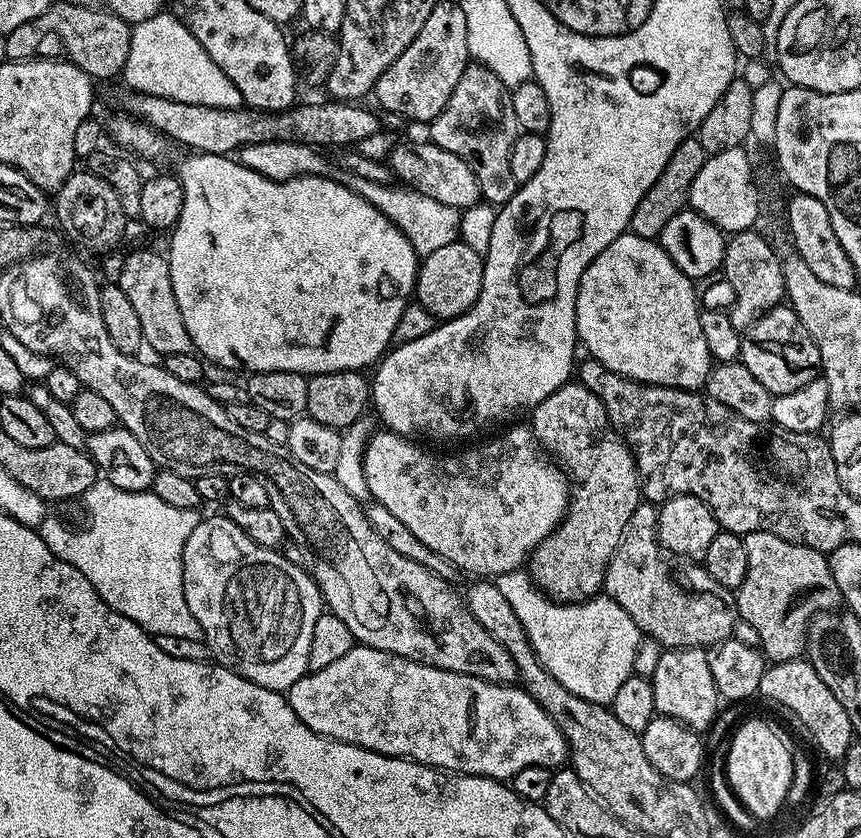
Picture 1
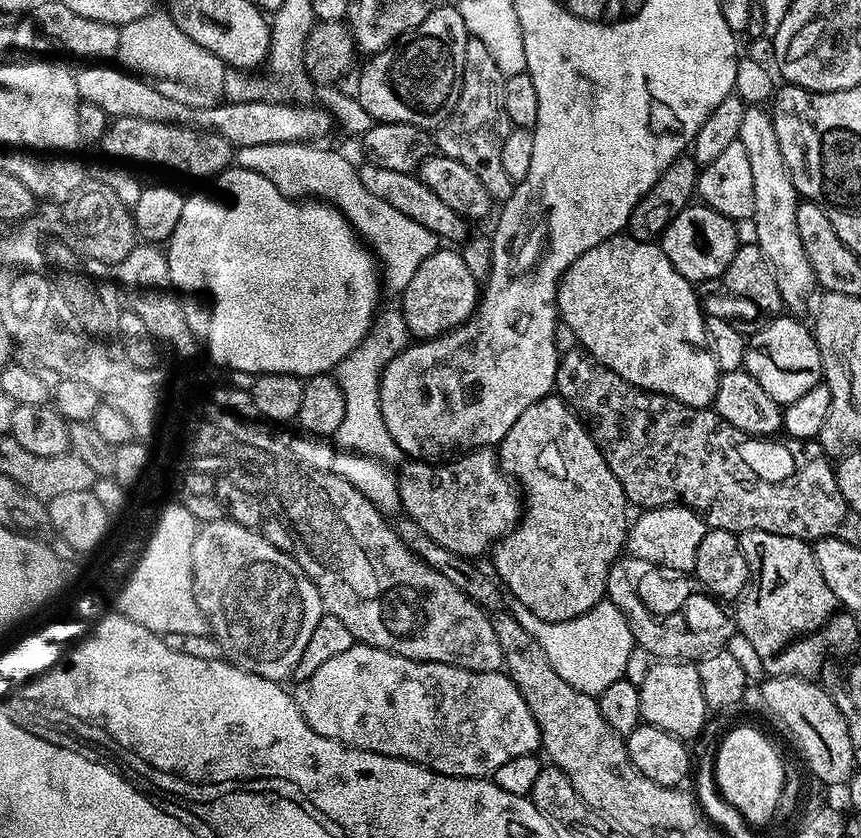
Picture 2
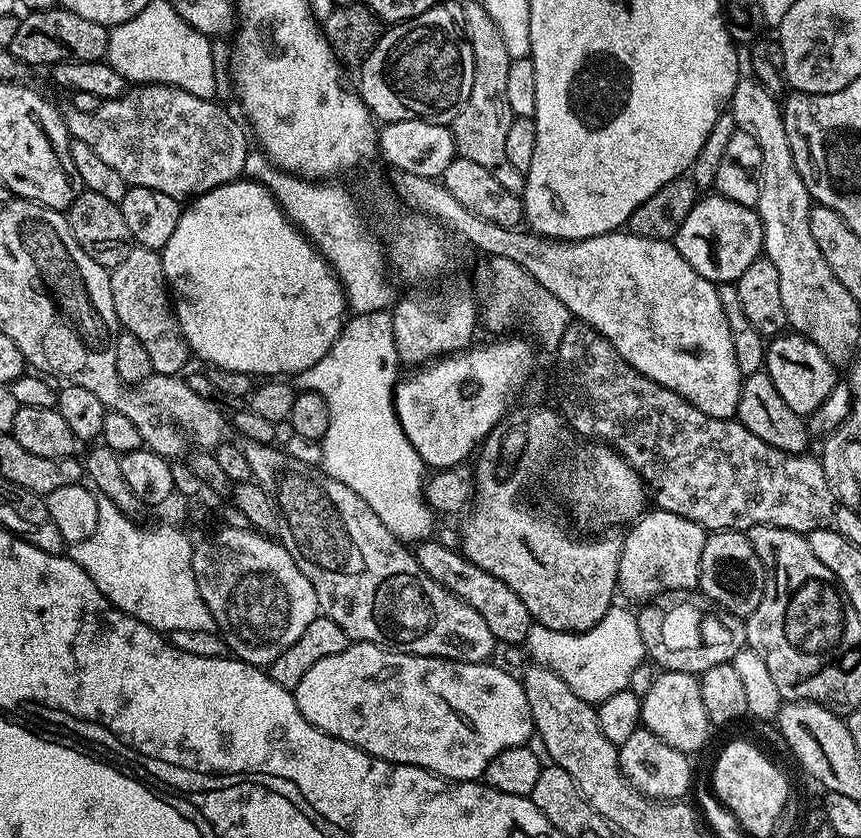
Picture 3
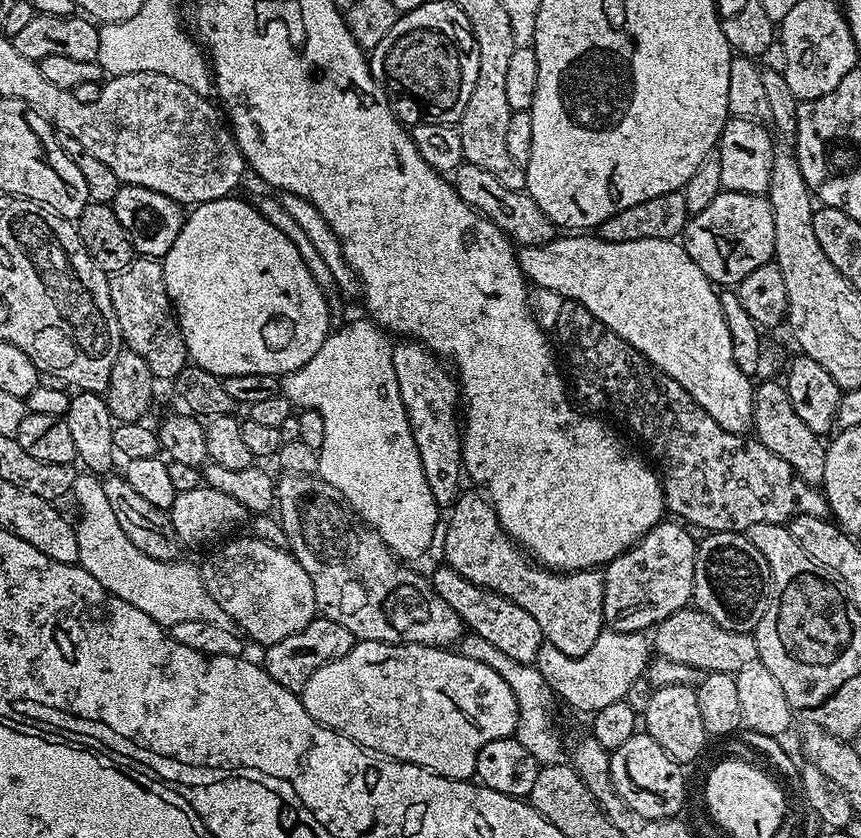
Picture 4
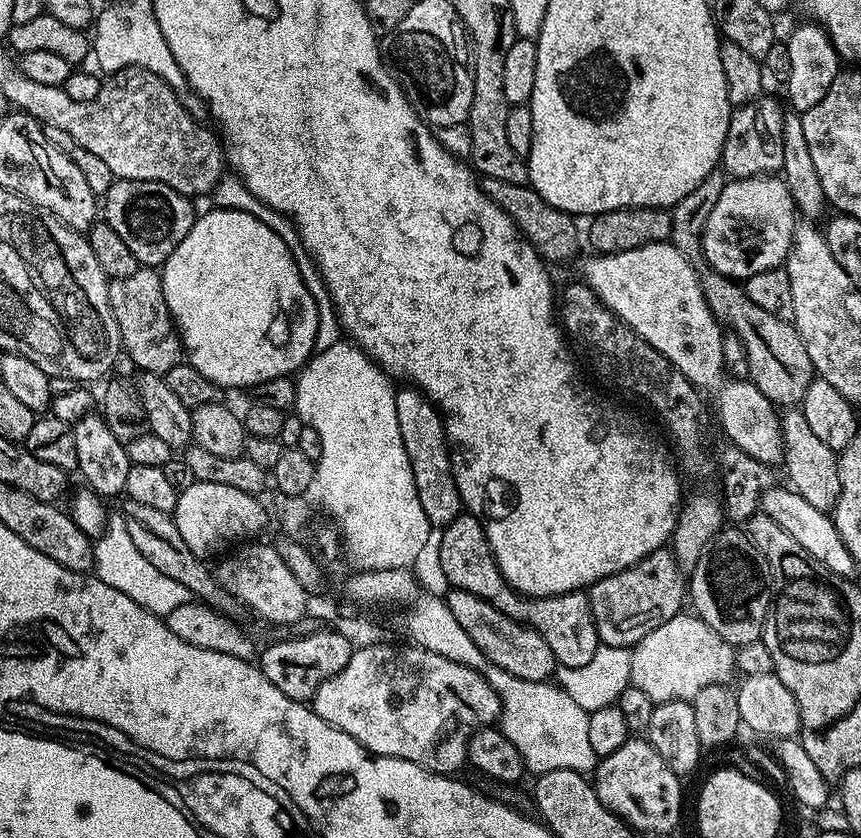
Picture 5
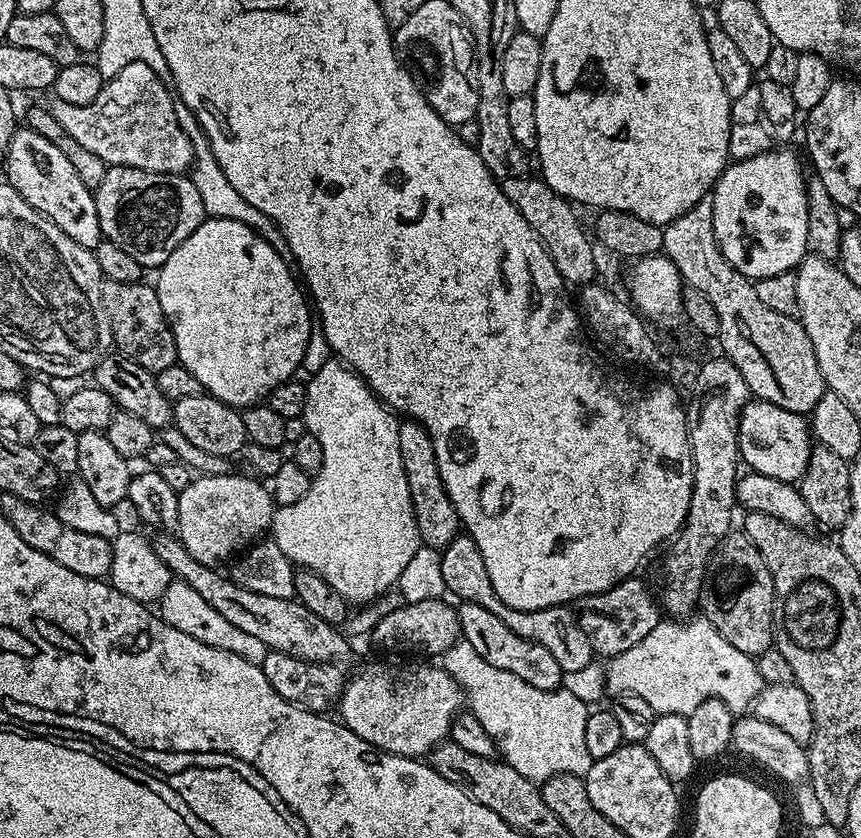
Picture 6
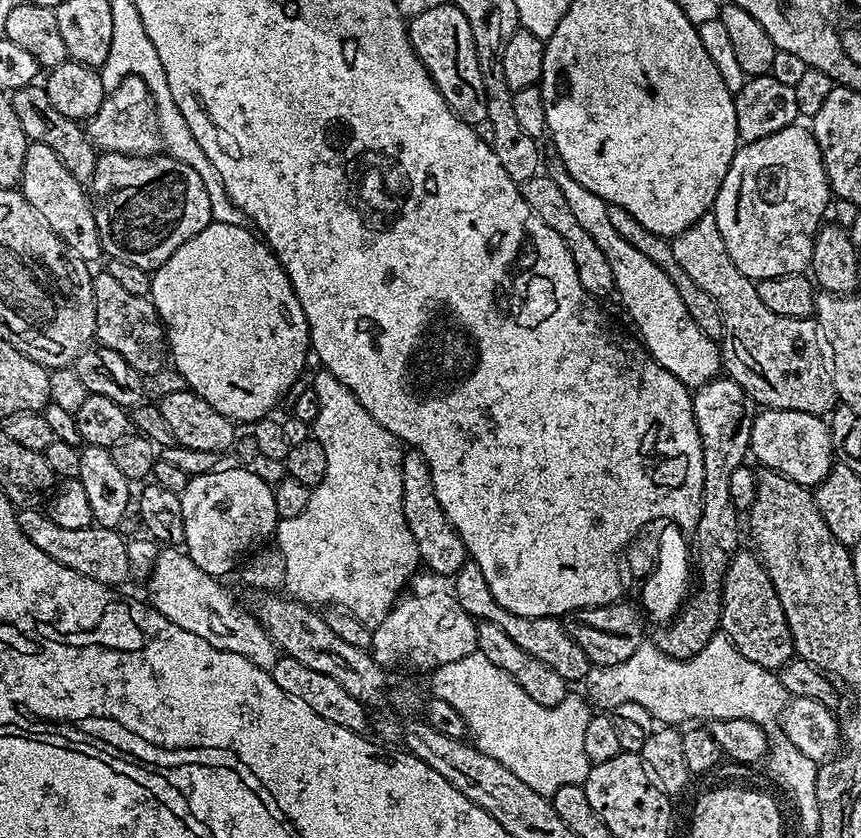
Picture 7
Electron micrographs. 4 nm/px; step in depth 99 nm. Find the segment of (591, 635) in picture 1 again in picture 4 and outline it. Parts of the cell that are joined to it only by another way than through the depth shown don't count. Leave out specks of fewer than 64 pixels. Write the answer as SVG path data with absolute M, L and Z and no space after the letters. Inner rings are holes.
M605 630L600 633L598 642L581 656L567 656L558 650L558 646L544 643L538 650L535 668L546 678L553 693L560 696L572 708L580 712L595 714L602 706L618 702L627 697L630 686L645 675L650 663L650 640L643 632L613 632Z

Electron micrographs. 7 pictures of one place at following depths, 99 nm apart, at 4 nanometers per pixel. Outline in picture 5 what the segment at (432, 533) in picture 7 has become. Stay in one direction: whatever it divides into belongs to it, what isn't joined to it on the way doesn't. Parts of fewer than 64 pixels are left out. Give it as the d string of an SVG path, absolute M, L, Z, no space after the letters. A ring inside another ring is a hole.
M411 386L397 391L396 409L398 430L402 430L402 446L406 446L406 458L410 458L410 470L414 474L414 490L418 490L418 502L422 502L422 510L426 510L429 525L443 526L454 522L454 518L462 515L462 505L454 482L440 409L419 388Z

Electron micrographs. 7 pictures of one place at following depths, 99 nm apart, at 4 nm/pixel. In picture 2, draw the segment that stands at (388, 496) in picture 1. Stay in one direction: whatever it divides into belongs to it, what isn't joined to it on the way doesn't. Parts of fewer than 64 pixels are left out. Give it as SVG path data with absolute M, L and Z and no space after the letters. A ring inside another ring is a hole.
M492 448L465 452L447 462L412 460L406 464L398 472L403 515L418 522L418 526L422 526L422 530L426 530L426 534L430 534L434 542L446 546L446 550L454 550L454 554L480 558L476 556L482 555L483 552L491 553L508 533L515 530L522 519L521 489L517 481L500 467L497 453Z

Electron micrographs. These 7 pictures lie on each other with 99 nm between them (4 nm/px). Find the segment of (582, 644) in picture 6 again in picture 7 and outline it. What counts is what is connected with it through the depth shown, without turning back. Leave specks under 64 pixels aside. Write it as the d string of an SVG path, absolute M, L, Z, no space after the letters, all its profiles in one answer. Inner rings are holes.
M472 559L464 561L462 570L458 570L450 584L450 591L456 596L459 606L466 610L466 614L473 617L477 622L494 622L494 626L499 626L516 645L522 646L526 654L533 658L538 658L538 662L546 662L550 670L557 674L562 674L562 678L569 682L583 681L584 675L588 673L589 662L586 658L586 650L570 638L570 634L564 628L563 619L554 616L523 616L514 614L514 610L506 610L490 594L490 586L486 586L486 578L482 578L482 570Z

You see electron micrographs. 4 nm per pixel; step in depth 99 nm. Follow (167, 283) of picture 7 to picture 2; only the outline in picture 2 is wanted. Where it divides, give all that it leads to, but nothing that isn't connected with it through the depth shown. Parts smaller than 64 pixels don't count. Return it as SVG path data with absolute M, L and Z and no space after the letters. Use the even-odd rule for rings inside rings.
M239 166L225 168L219 176L215 177L214 184L216 188L196 192L185 199L182 218L178 218L178 226L174 226L174 234L166 242L172 287L176 289L180 302L184 305L186 326L190 326L203 355L213 364L223 366L229 373L234 371L246 371L249 374L273 372L301 378L331 373L368 337L368 333L374 327L374 317L378 312L376 299L380 296L380 288L382 292L382 272L378 267L377 257L372 249L357 236L352 223L332 204L321 202L316 198L293 198L282 194L282 190L278 190L278 186L270 182L270 178L262 178L262 174Z

